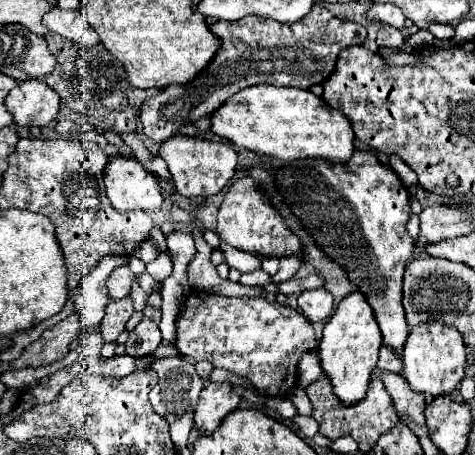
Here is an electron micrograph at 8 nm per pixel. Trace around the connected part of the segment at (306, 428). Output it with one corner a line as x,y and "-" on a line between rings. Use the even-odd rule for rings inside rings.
295,415
293,421
299,425
301,433
305,437
315,437
319,433
319,427
317,427
317,421
313,417
303,417
303,415

